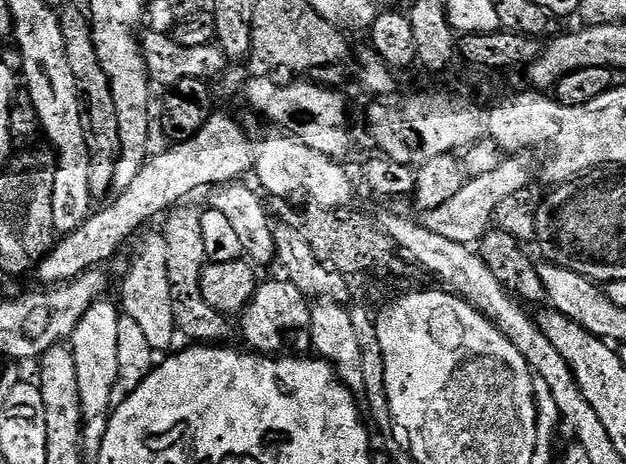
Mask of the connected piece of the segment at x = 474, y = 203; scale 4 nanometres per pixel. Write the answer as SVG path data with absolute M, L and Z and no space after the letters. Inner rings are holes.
M518 154L507 157L494 172L465 181L456 196L440 207L423 213L421 224L430 232L452 242L467 246L479 243L491 229L495 210L499 204L517 197L516 194L527 186L526 178L530 172L530 166L524 158L527 157Z

